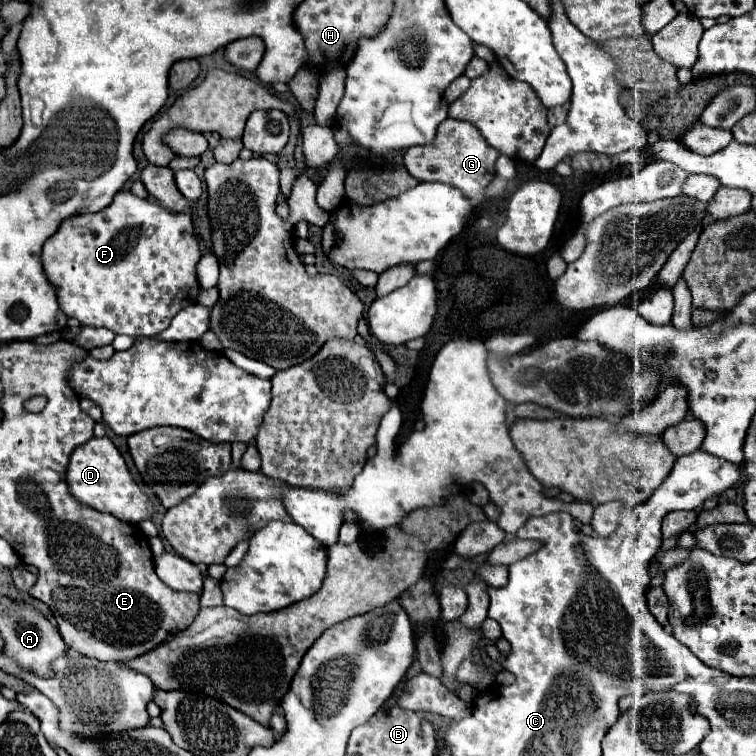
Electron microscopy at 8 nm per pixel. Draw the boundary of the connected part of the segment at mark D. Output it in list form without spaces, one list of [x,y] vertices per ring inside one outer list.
[[[108,435],[92,437],[88,443],[76,447],[70,457],[66,477],[68,477],[72,495],[78,501],[82,501],[102,513],[112,513],[118,519],[130,521],[130,523],[140,523],[142,519],[148,519],[154,513],[150,499],[142,493],[142,489],[132,479],[122,455],[118,453],[118,449],[114,447],[114,443],[110,441]]]

